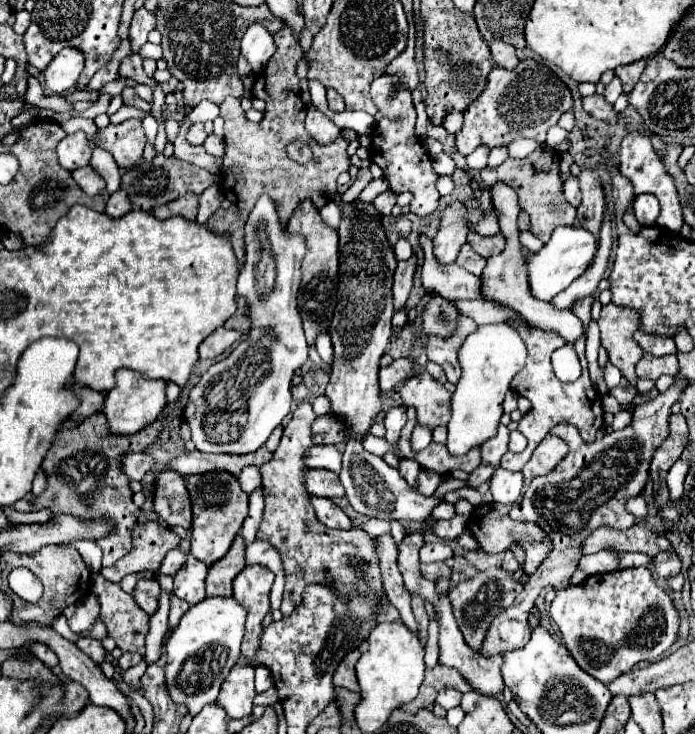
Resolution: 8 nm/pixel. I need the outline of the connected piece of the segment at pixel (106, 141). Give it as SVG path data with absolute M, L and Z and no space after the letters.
M128 119L118 125L110 123L106 129L96 133L96 145L110 151L122 169L138 165L146 145L146 135L140 119Z

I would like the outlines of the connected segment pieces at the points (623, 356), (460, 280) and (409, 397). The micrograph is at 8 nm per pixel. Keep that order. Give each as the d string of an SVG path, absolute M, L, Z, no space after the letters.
M608 303L602 307L598 327L602 335L602 347L608 351L610 363L622 371L630 385L636 385L638 377L634 373L634 365L644 355L644 351L632 339L632 333L638 329L638 313Z
M426 235L420 237L420 245L424 247L424 263L420 275L426 293L436 293L440 297L454 297L454 299L484 301L484 295L480 293L480 277L470 275L458 265L450 265L450 267L438 265L432 255L432 241Z
M422 371L400 387L402 405L416 409L416 421L428 429L436 429L450 421L450 393Z

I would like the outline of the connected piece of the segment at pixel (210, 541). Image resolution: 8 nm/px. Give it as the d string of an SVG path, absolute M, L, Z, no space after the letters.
M202 473L184 477L186 489L192 501L192 539L190 553L212 565L230 549L236 533L242 527L242 521L248 515L248 495L242 491L240 481L232 477L232 473Z

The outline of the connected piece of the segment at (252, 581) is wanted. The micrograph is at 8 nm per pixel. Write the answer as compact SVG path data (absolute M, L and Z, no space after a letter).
M260 565L246 567L234 579L234 599L240 601L240 605L244 605L244 609L248 611L246 635L242 639L242 655L248 657L250 661L254 659L258 649L262 619L270 611L268 593L270 593L272 581L274 581L272 571Z

